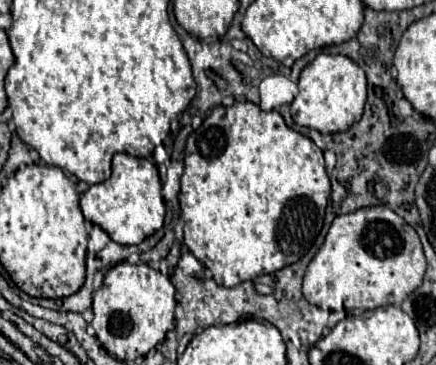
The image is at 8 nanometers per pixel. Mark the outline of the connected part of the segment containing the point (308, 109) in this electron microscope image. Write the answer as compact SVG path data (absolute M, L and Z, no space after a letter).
M317 55L299 77L299 95L291 105L291 115L297 125L315 129L319 133L347 131L363 115L367 101L367 81L363 69L345 55Z

